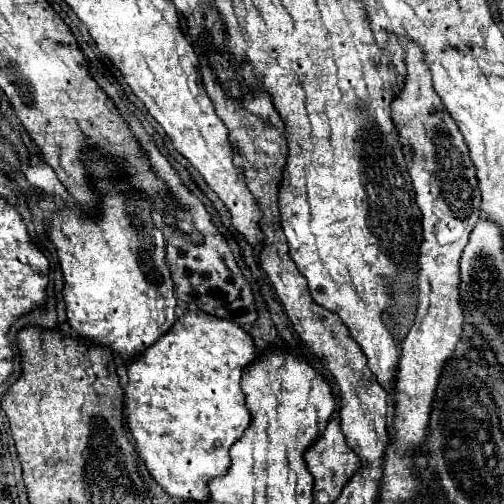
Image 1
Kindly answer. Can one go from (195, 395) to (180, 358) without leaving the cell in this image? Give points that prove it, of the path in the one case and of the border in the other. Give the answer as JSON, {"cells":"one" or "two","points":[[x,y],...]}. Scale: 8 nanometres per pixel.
{"cells":"one","points":[[186,384]]}

